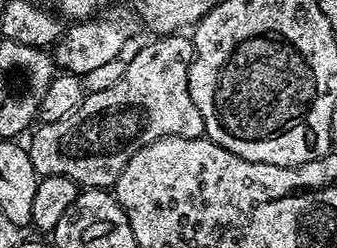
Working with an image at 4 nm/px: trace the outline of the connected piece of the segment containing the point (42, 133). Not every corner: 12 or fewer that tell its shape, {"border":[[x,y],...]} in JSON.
{"border":[[161,35],[115,87],[38,124],[38,178],[116,186],[131,155],[200,137],[192,40]]}

